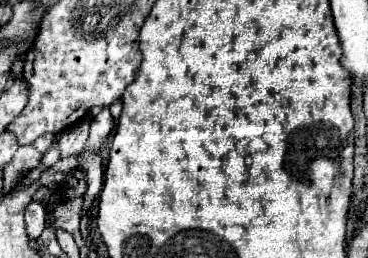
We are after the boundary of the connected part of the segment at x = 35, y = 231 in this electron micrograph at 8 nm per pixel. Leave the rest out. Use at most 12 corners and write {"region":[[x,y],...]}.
{"region":[[39,201],[25,209],[27,235],[37,241],[45,229],[45,209]]}

